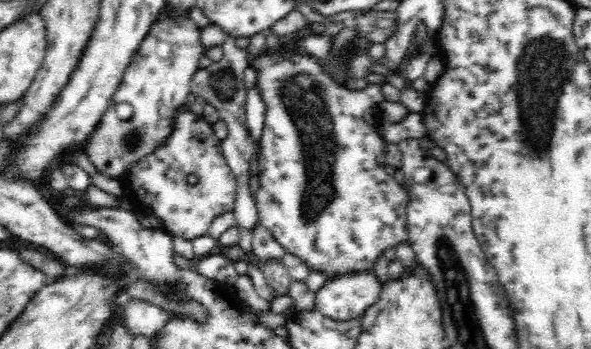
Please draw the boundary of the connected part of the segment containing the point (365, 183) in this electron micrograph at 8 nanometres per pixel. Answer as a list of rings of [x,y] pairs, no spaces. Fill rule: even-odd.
[[[305,29],[304,35],[297,32],[291,35],[290,39],[283,42],[278,48],[271,50],[264,48],[254,58],[251,67],[256,71],[256,89],[260,93],[261,101],[265,104],[265,119],[261,137],[259,138],[258,159],[258,180],[259,190],[255,194],[255,205],[259,224],[268,228],[276,241],[286,249],[286,252],[296,255],[311,269],[322,269],[328,273],[328,278],[336,277],[337,274],[347,273],[350,271],[362,272],[372,269],[377,256],[388,247],[394,247],[397,244],[408,240],[409,231],[407,226],[406,208],[409,203],[409,196],[404,184],[396,181],[391,174],[387,174],[384,169],[382,157],[385,153],[387,142],[378,132],[380,125],[380,106],[384,101],[383,86],[386,82],[376,82],[368,84],[362,90],[348,89],[342,83],[339,84],[336,78],[322,65],[322,62],[309,53],[302,52],[298,49],[300,40],[308,35],[308,29]]]

